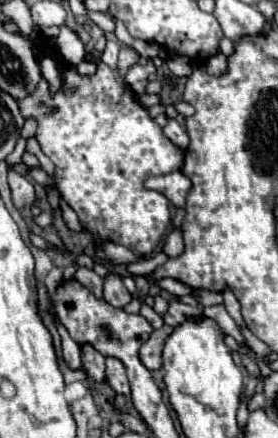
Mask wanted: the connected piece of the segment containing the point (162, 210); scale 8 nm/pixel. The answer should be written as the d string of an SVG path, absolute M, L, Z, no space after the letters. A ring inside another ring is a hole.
M131 47L121 49L119 53L119 69L113 71L105 63L93 59L97 63L97 73L91 77L79 75L75 67L61 65L61 77L69 89L49 95L49 85L41 79L39 89L27 97L27 101L19 101L21 113L25 117L37 119L37 141L43 153L55 163L55 181L61 191L61 197L67 205L79 215L79 221L85 229L95 233L101 239L109 239L113 243L125 245L135 255L149 255L165 231L169 229L169 201L155 191L143 187L143 179L147 175L163 175L181 167L183 151L175 147L161 131L157 123L147 115L147 111L137 103L133 91L125 85L125 71L137 61L137 53Z

